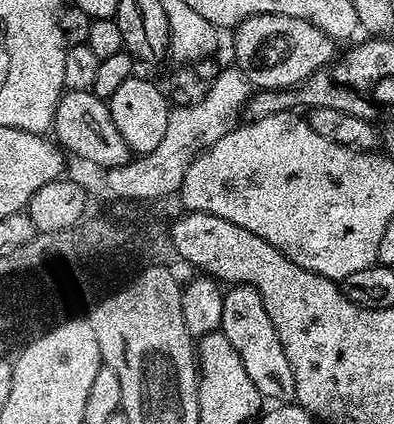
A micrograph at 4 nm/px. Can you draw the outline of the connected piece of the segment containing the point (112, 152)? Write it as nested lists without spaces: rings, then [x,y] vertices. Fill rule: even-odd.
[[[66,90],[63,93],[56,104],[52,134],[63,151],[71,150],[76,157],[94,166],[111,168],[124,165],[132,158],[128,144],[124,144],[124,136],[120,136],[116,123],[112,121],[107,99],[98,98],[93,90]]]

